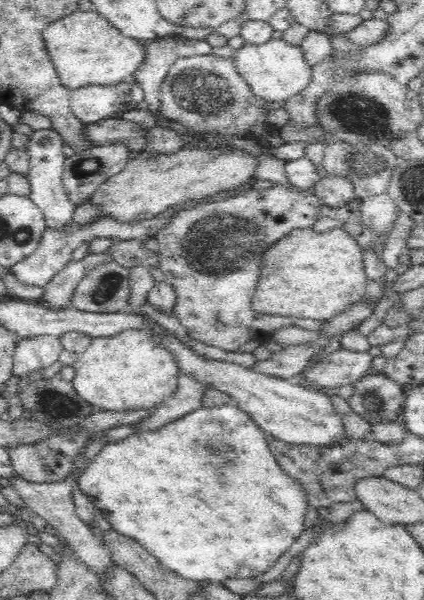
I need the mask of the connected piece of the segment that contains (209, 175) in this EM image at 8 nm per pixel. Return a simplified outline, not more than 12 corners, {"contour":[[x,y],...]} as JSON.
{"contour":[[183,143],[131,156],[90,199],[145,219],[239,187],[257,155]]}

